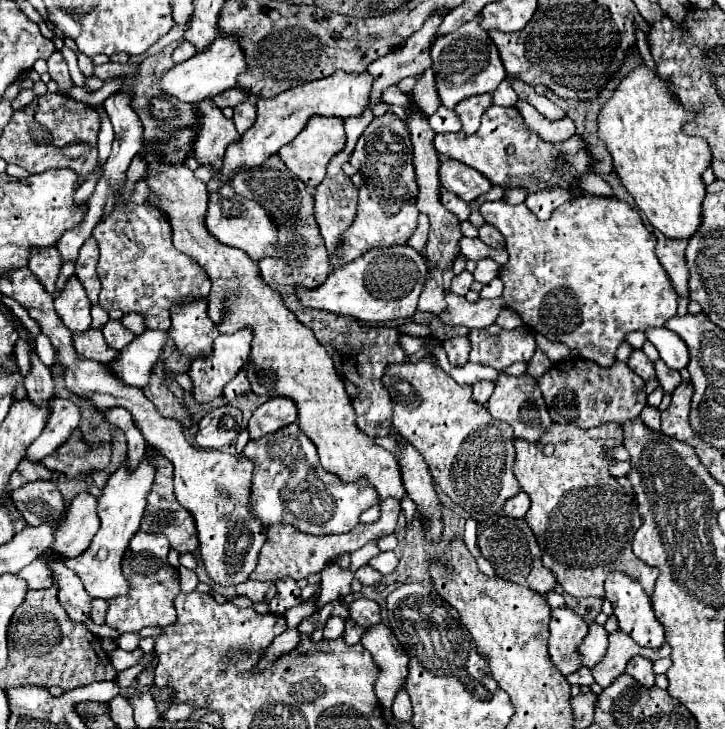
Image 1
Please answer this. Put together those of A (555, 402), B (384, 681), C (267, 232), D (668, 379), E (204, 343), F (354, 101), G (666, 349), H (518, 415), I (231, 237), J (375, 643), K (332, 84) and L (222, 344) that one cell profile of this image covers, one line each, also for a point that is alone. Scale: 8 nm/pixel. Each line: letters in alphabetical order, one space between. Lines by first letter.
A
B J
C I
D
E
F K
G
H
L

